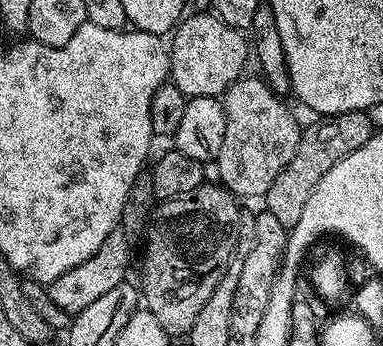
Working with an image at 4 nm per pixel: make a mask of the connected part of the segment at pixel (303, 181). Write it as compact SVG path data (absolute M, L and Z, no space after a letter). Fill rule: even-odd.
M349 112L322 117L320 120L313 120L301 131L301 139L297 145L295 156L275 176L275 184L263 196L264 209L269 210L286 228L292 228L299 224L299 216L303 216L303 208L315 192L315 184L327 176L338 164L344 163L347 156L351 156L349 151ZM337 162L337 163L336 163ZM265 202L265 203L264 203Z

